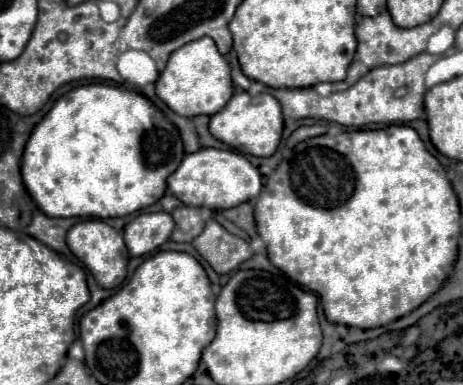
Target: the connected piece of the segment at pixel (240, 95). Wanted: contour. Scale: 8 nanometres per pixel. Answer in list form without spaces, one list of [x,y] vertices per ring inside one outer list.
[[[236,92],[230,98],[228,106],[224,106],[224,110],[216,112],[210,118],[210,134],[214,138],[238,150],[240,154],[252,154],[252,156],[272,156],[280,144],[282,128],[284,118],[280,104],[270,94],[252,96],[248,92]]]

